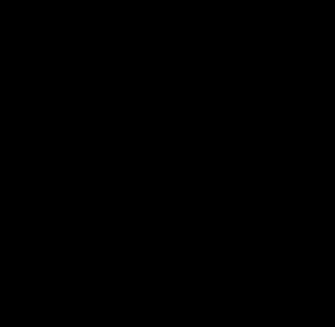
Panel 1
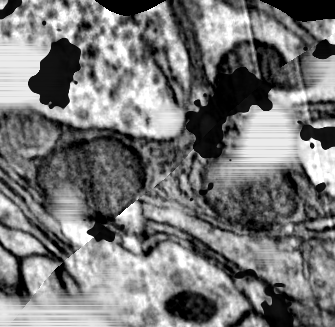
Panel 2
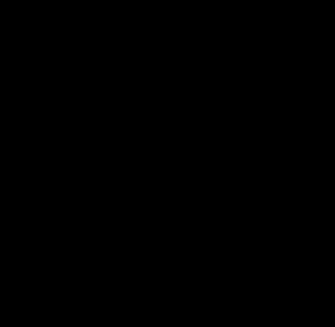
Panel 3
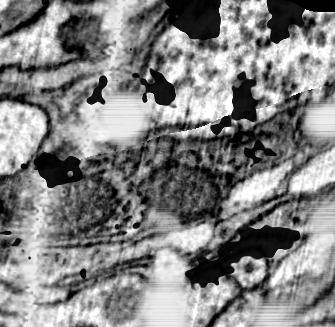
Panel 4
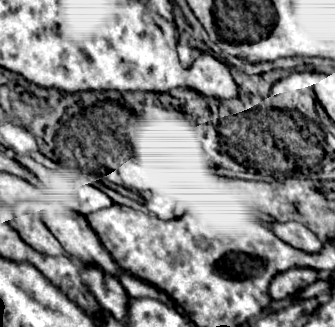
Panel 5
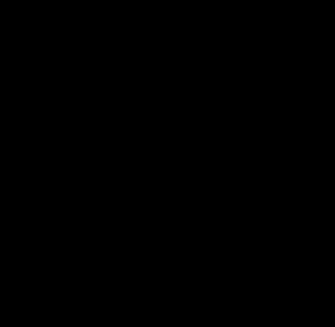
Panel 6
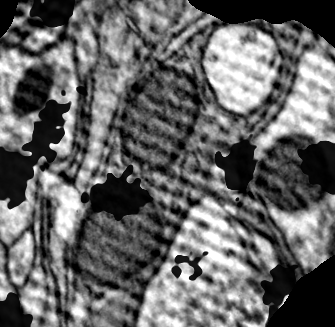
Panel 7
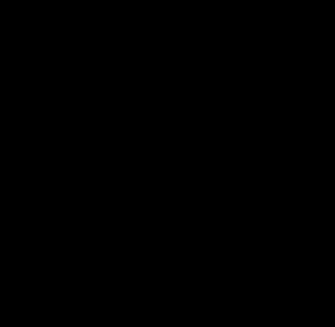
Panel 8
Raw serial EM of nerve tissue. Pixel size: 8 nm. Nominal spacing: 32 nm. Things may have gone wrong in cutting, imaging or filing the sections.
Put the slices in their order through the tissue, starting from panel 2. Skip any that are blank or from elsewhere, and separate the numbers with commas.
2, 7, 5, 4

